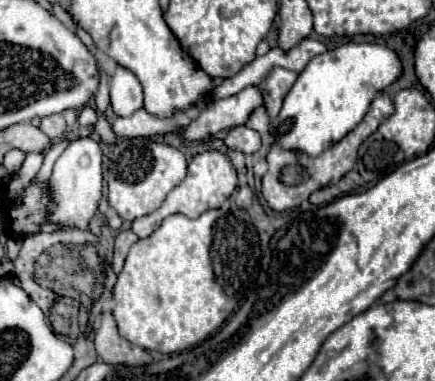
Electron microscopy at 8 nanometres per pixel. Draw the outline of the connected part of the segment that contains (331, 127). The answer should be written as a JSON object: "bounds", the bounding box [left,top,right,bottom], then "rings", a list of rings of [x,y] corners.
{"bounds":[270,42,400,156],"rings":[[[348,42],[318,54],[298,74],[298,80],[284,98],[280,114],[270,122],[274,144],[282,150],[304,152],[308,156],[322,154],[358,126],[374,96],[390,86],[400,72],[398,56],[380,44]]]}

